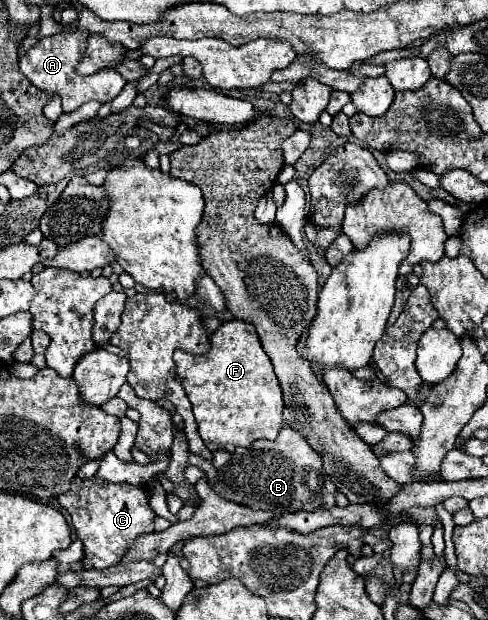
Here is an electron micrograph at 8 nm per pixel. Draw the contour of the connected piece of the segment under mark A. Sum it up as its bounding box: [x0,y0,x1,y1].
[19,30,127,112]

